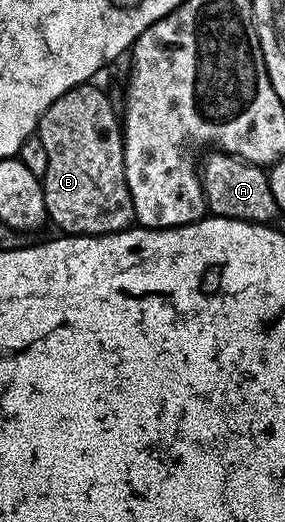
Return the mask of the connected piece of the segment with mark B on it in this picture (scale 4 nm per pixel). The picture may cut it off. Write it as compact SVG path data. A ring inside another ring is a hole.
M85 84L70 88L54 104L44 108L38 118L38 137L46 148L48 163L42 179L44 188L44 212L49 223L57 226L57 231L68 236L78 234L116 234L119 230L133 225L132 197L126 184L124 171L124 135L118 110L96 87Z

